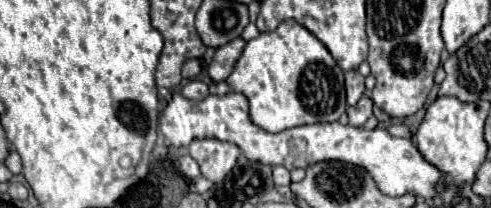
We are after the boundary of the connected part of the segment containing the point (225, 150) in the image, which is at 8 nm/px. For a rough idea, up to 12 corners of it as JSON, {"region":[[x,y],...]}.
{"region":[[193,140],[191,158],[211,182],[221,182],[241,150],[221,140]]}

